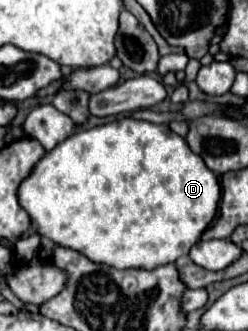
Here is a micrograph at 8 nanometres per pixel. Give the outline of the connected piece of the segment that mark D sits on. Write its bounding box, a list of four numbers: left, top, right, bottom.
[17,118,221,270]

